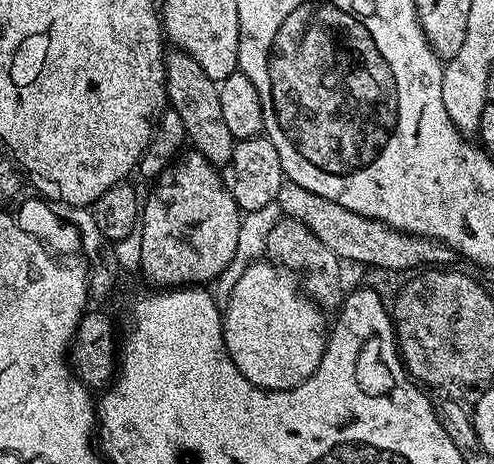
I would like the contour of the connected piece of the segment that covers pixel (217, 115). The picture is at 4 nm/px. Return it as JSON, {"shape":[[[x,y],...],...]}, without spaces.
{"shape":[[[178,48],[166,51],[163,67],[167,81],[167,102],[170,109],[181,116],[181,124],[185,124],[187,142],[195,145],[192,146],[194,153],[205,156],[205,160],[209,160],[217,168],[226,167],[233,156],[237,140],[225,125],[217,82],[205,74],[204,68],[193,60],[193,56]]]}

